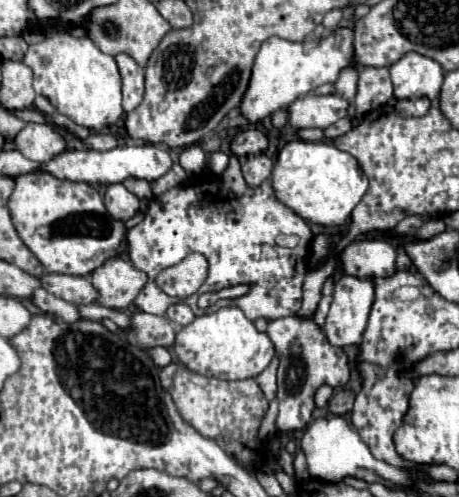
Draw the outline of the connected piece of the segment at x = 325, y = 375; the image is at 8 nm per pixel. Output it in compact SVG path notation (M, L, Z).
M287 316L269 320L267 334L275 346L279 356L277 368L277 400L279 400L279 416L277 428L279 432L295 432L305 428L311 422L311 414L315 410L313 396L319 386L327 384L331 388L341 388L349 382L347 374L347 354L339 346L331 346L321 326L315 324L313 318Z

